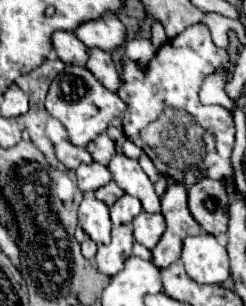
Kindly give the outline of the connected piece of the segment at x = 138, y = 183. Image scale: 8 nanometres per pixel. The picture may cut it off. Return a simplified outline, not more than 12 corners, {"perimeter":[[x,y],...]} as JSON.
{"perimeter":[[115,154],[107,164],[119,188],[159,212],[159,196],[137,160]]}

